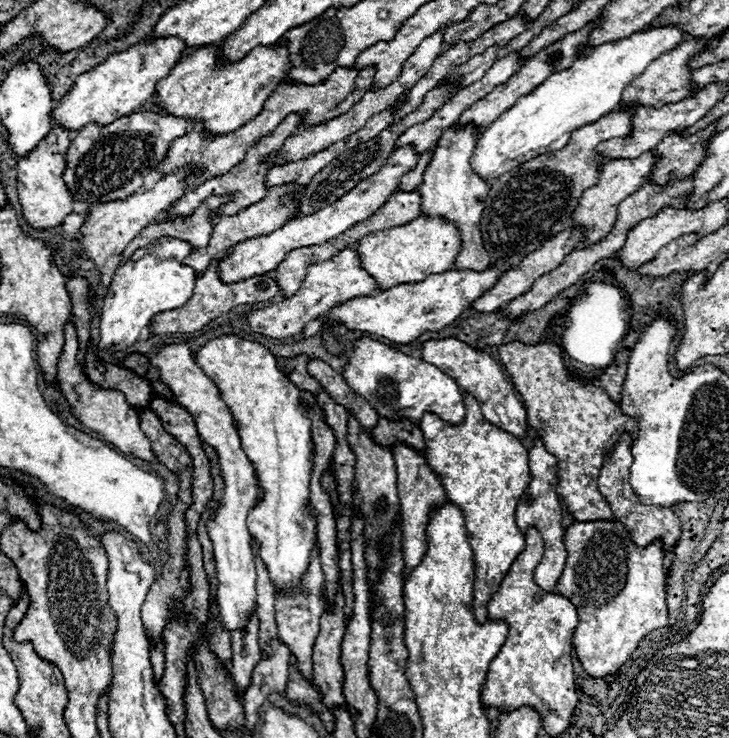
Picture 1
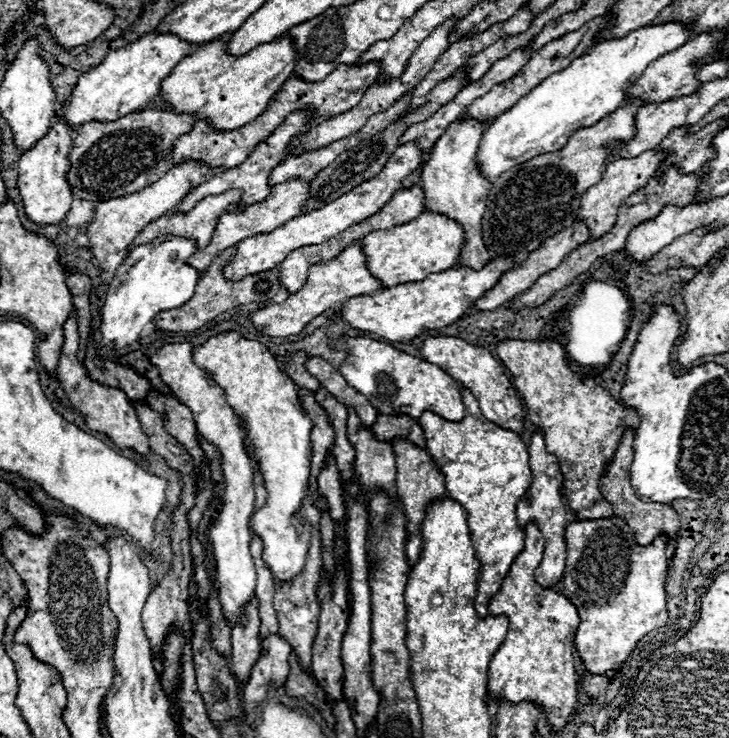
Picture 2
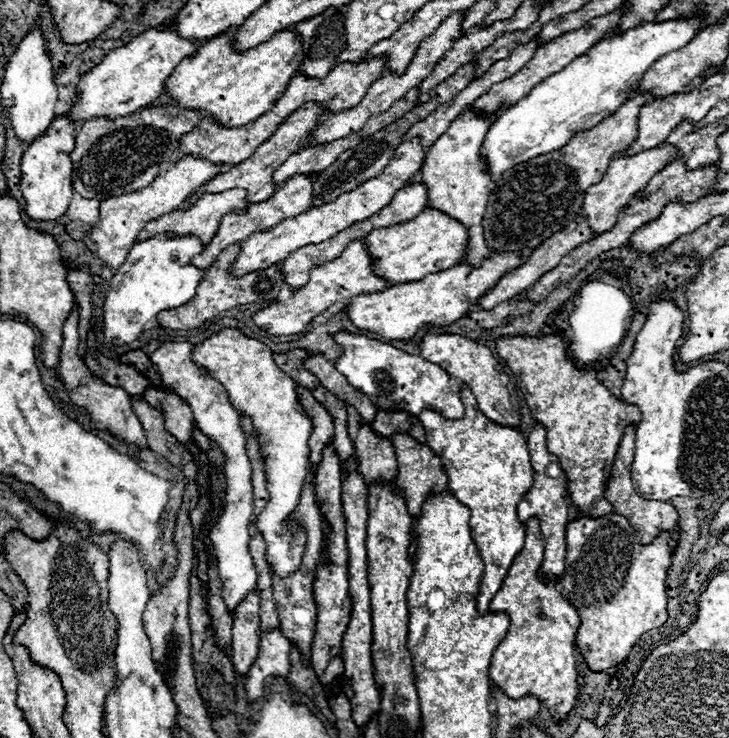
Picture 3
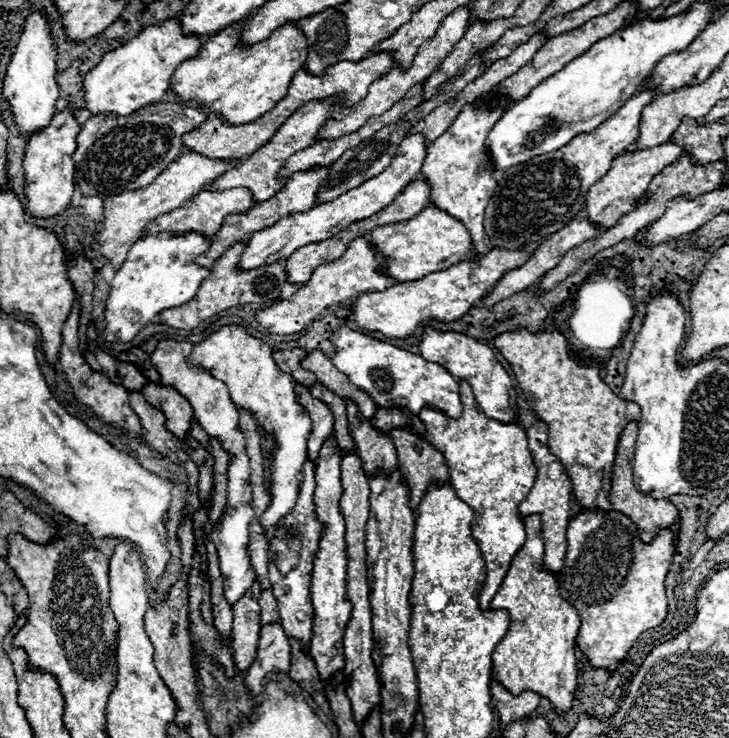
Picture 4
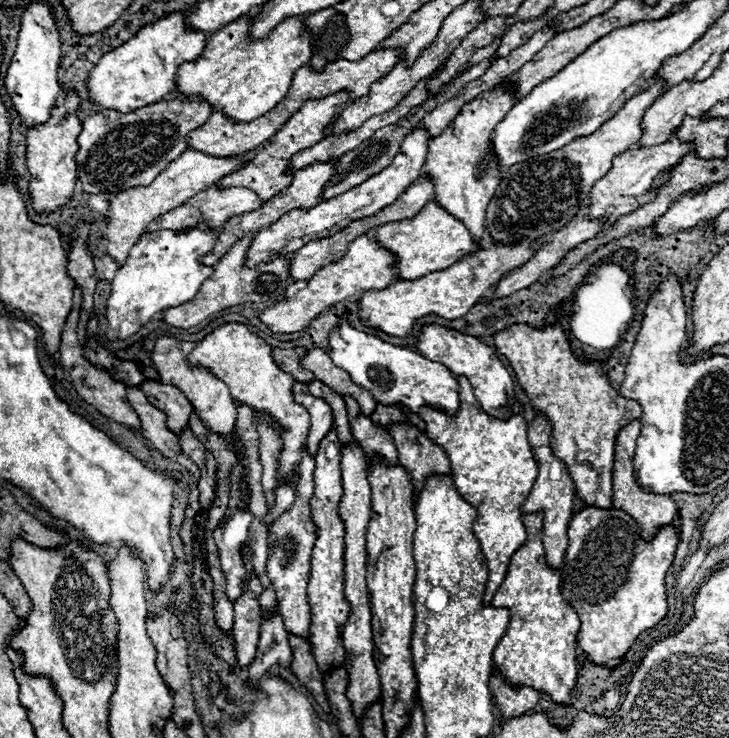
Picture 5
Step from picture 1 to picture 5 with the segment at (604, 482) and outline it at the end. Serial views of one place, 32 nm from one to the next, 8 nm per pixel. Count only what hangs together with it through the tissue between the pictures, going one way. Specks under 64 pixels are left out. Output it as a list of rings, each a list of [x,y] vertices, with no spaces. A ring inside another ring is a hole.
[[[632,420],[628,426],[624,426],[618,436],[616,436],[616,444],[614,444],[614,472],[612,472],[612,486],[614,486],[614,496],[612,496],[612,504],[614,508],[626,510],[630,516],[634,516],[634,520],[638,520],[640,528],[642,528],[642,538],[650,540],[658,528],[668,526],[674,522],[674,518],[678,516],[678,510],[674,506],[674,500],[670,496],[664,494],[654,494],[650,490],[642,490],[636,484],[634,478],[634,450],[636,450],[636,438],[642,430],[642,422],[640,420]]]

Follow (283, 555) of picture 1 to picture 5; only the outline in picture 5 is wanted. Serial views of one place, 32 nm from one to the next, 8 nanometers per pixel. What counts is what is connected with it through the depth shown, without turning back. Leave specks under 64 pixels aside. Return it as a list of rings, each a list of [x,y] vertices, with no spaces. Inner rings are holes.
[[[228,322],[224,326],[218,326],[216,330],[212,330],[204,340],[200,340],[196,344],[196,348],[188,354],[188,362],[198,368],[200,366],[206,368],[216,378],[226,382],[226,386],[230,388],[230,394],[236,402],[248,404],[250,408],[264,410],[264,412],[272,414],[272,418],[278,424],[284,426],[284,430],[286,430],[284,454],[280,454],[278,474],[282,478],[292,476],[294,468],[298,466],[298,462],[302,458],[300,448],[306,442],[306,436],[310,430],[310,416],[302,404],[294,402],[294,398],[292,398],[294,378],[276,366],[276,362],[272,358],[272,348],[260,336],[256,336],[246,324]],[[280,486],[276,492],[276,506],[266,514],[266,524],[270,524],[274,518],[278,518],[278,514],[288,510],[292,504],[294,504],[294,488]]]

